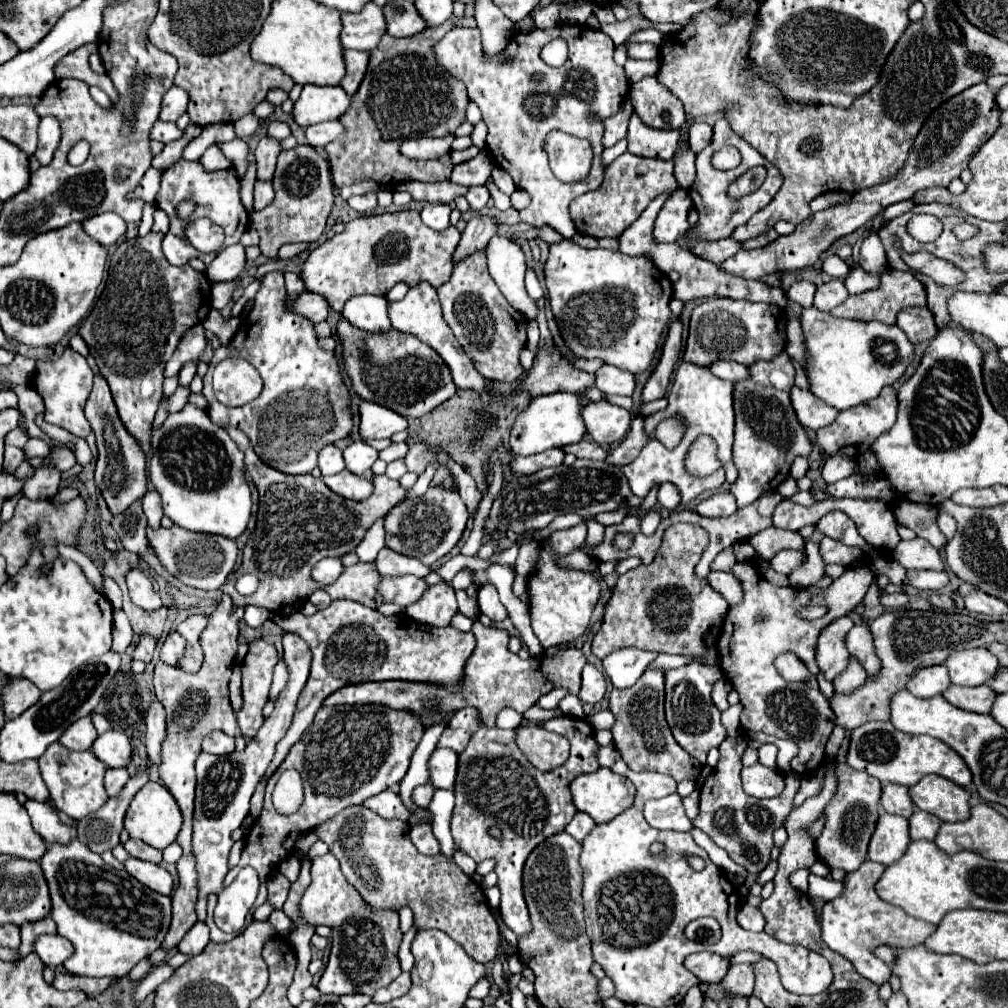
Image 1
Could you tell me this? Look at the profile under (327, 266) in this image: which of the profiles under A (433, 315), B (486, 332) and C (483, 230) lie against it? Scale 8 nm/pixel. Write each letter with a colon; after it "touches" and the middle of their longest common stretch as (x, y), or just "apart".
A: touches (427, 282)
B: touches (449, 278)
C: touches (454, 250)

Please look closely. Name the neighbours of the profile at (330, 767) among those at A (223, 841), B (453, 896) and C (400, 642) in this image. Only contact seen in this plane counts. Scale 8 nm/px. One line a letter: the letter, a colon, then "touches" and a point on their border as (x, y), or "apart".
A: touches (224, 878)
B: touches (336, 814)
C: touches (296, 742)

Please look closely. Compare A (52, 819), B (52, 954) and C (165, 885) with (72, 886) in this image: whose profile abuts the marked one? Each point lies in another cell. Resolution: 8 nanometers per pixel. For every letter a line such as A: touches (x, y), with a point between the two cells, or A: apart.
A: touches (62, 844)
B: touches (70, 943)
C: touches (145, 885)

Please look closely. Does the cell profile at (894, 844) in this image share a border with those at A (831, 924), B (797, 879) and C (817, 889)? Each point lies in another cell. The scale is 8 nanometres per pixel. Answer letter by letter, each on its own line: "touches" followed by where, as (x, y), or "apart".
A: touches (877, 862)
B: apart
C: apart

